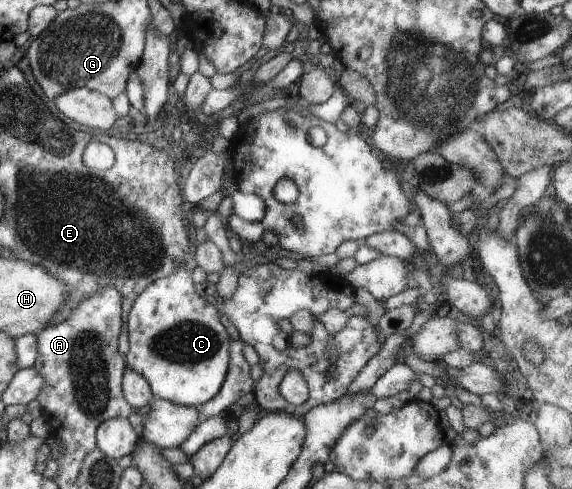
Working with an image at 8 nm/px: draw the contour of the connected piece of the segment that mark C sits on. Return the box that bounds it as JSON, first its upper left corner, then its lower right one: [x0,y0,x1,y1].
[124,262,230,407]

